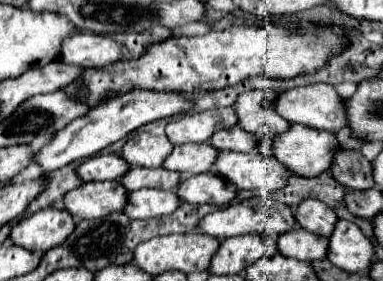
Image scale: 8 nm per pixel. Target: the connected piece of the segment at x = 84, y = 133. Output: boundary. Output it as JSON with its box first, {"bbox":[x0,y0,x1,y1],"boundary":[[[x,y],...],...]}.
{"bbox":[33,89,193,173],"boundary":[[[141,89],[131,91],[129,95],[123,95],[117,99],[103,101],[93,111],[89,111],[89,115],[83,115],[81,119],[75,119],[73,123],[69,123],[61,131],[53,133],[51,141],[35,153],[33,163],[37,163],[43,173],[61,169],[69,163],[97,155],[101,149],[127,137],[131,131],[139,129],[145,123],[151,123],[151,121],[163,119],[163,117],[171,117],[181,111],[189,111],[191,105],[193,103],[183,99],[179,93],[155,93],[155,91],[141,91]]]}

